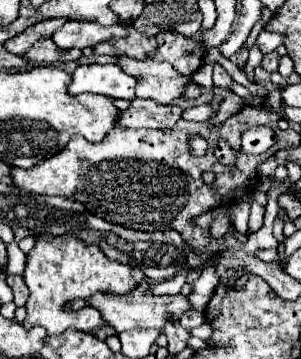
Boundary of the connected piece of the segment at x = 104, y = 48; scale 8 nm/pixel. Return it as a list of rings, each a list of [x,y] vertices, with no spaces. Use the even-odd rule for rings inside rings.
[[[125,24],[127,30],[131,30],[129,38],[113,38],[111,42],[101,42],[95,46],[95,54],[113,54],[113,56],[129,56],[135,60],[145,60],[151,58],[157,50],[157,40],[155,38],[143,38],[133,24]]]

